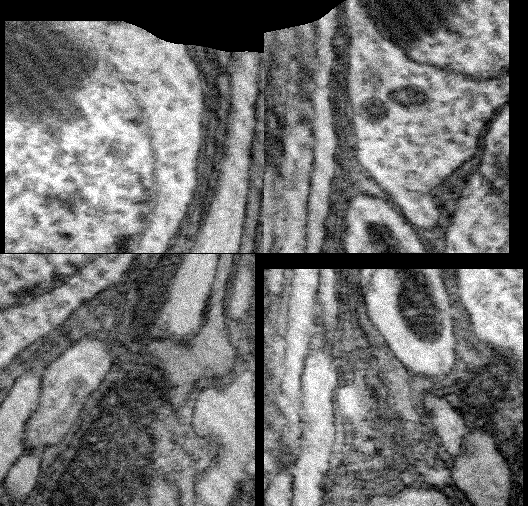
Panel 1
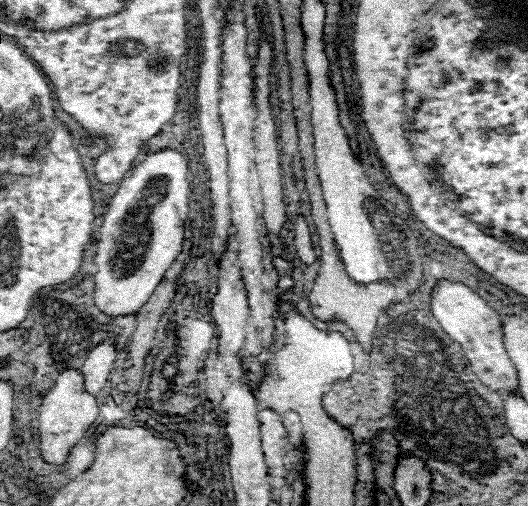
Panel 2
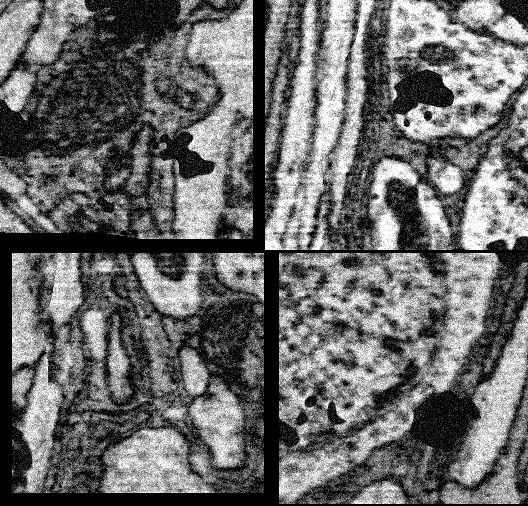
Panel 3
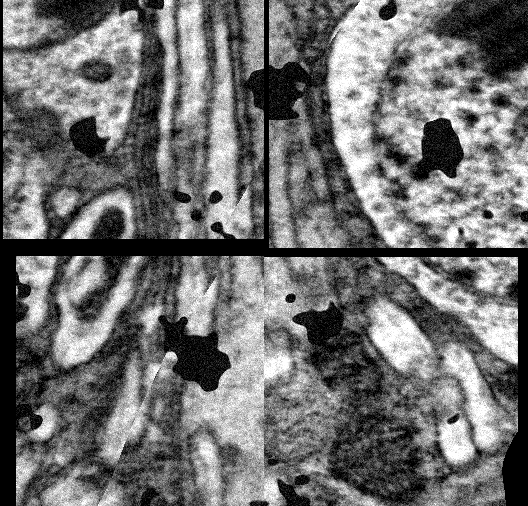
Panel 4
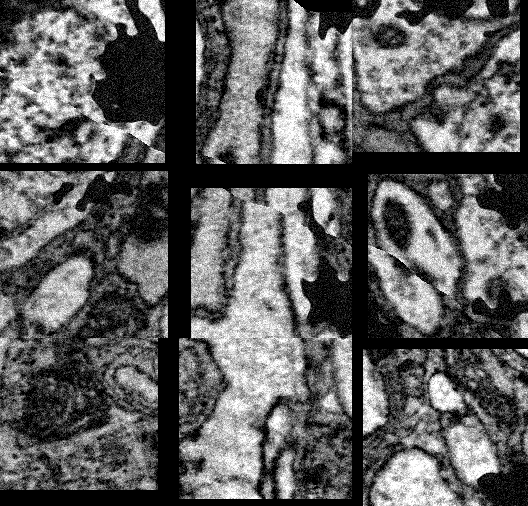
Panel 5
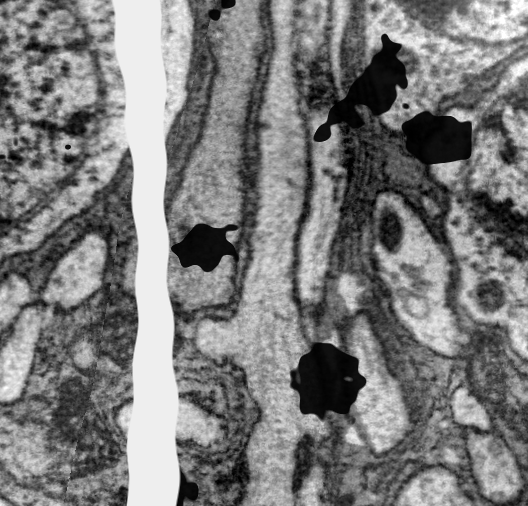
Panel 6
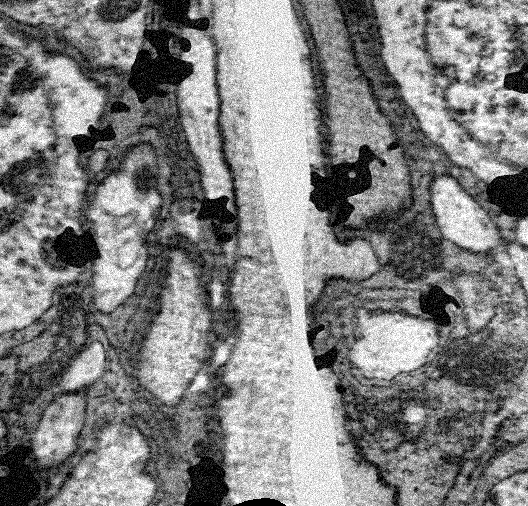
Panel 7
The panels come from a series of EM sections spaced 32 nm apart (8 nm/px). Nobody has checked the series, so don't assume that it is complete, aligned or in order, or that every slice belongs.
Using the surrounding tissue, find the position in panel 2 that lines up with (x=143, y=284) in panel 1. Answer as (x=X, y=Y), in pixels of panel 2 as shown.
(x=402, y=233)

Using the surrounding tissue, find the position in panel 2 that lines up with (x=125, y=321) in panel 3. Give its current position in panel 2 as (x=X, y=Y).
(x=166, y=327)

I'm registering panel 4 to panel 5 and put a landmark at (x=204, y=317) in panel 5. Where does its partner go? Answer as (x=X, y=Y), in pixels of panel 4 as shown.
(x=273, y=332)

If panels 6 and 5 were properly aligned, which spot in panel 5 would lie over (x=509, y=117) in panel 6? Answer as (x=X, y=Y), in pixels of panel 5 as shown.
(x=499, y=90)

